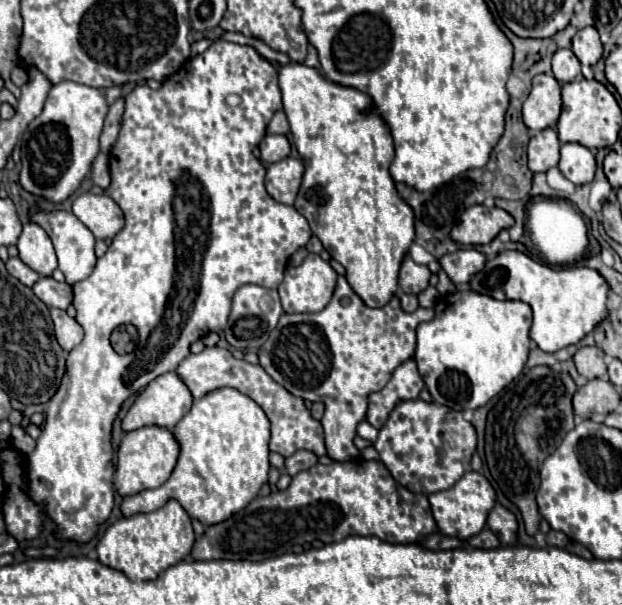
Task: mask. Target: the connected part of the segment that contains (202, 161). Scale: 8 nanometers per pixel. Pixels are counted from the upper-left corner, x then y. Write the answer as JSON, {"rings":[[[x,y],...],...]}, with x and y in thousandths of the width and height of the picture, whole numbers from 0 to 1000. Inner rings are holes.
{"rings":[[[349,66],[342,69],[326,89],[304,96],[291,106],[291,112],[268,126],[259,139],[256,149],[243,149],[236,139],[220,139],[201,162],[201,188],[198,188],[198,205],[195,205],[195,218],[188,235],[182,238],[178,251],[175,251],[175,281],[178,281],[178,304],[175,311],[169,311],[169,321],[175,321],[198,347],[201,354],[201,374],[198,380],[182,393],[182,400],[175,403],[169,423],[162,423],[153,436],[153,446],[146,450],[143,460],[124,466],[117,473],[121,493],[117,493],[117,506],[124,512],[121,529],[133,539],[137,545],[137,559],[127,572],[121,572],[111,585],[108,585],[108,605],[105,605],[105,621],[92,641],[92,648],[85,651],[85,658],[79,661],[79,674],[76,674],[76,688],[72,688],[72,701],[66,704],[69,714],[59,727],[56,744],[47,750],[47,820],[56,830],[69,830],[76,836],[76,850],[79,856],[95,869],[95,886],[98,889],[121,889],[127,896],[140,896],[153,886],[159,866],[166,866],[182,840],[182,737],[178,737],[178,714],[182,714],[182,698],[191,684],[191,674],[198,668],[198,661],[204,661],[211,651],[223,648],[227,641],[233,641],[243,628],[249,628],[252,621],[275,615],[288,605],[291,595],[297,595],[307,579],[304,572],[317,562],[333,555],[336,549],[359,549],[359,542],[365,539],[365,526],[371,516],[371,496],[375,486],[384,473],[391,469],[413,469],[423,476],[445,476],[455,463],[455,450],[461,440],[465,423],[490,407],[500,393],[500,377],[494,370],[494,364],[471,344],[461,337],[449,337],[442,334],[429,314],[426,314],[426,274],[407,258],[407,238],[416,238],[420,228],[426,225],[429,205],[436,198],[436,192],[452,182],[452,149],[445,139],[445,116],[442,109],[426,99],[407,76],[391,76],[391,73],[375,73],[375,69],[362,69],[362,66]],[[381,155],[387,162],[387,169],[381,175],[368,175],[362,169],[365,159]],[[191,536],[214,536],[223,552],[227,552],[227,579],[217,579],[214,585],[188,585],[175,565],[178,545],[188,542]]]}

